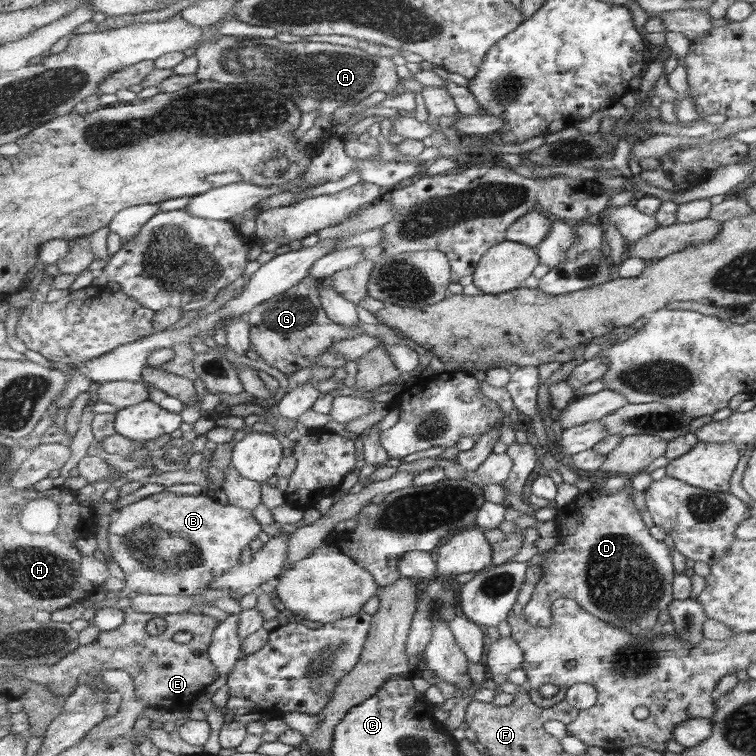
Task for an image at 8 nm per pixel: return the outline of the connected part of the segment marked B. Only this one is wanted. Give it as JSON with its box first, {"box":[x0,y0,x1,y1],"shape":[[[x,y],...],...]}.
{"box":[108,491,263,595],"shape":[[[162,491],[159,494],[153,494],[129,506],[119,510],[119,516],[108,526],[109,547],[114,560],[117,562],[122,571],[126,574],[126,585],[123,588],[123,594],[129,592],[137,592],[139,594],[148,595],[200,595],[203,590],[210,586],[219,577],[224,576],[227,571],[241,565],[241,554],[243,550],[251,544],[251,540],[255,540],[259,536],[259,532],[263,530],[263,526],[255,520],[251,510],[245,510],[241,507],[221,504],[212,496],[205,496],[203,493],[197,496],[177,496],[171,492]]]}

